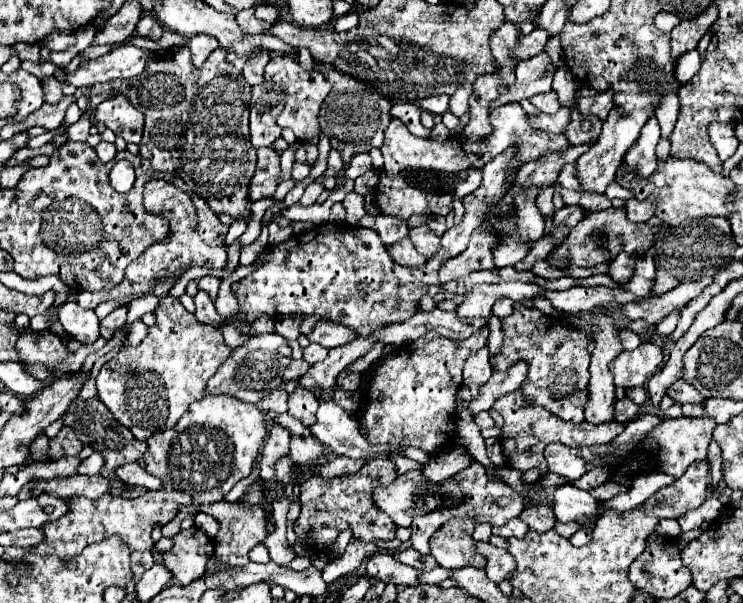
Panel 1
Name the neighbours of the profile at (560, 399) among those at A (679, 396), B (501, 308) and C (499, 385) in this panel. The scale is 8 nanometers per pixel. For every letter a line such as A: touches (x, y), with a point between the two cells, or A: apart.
A: apart
B: touches (511, 313)
C: touches (512, 365)

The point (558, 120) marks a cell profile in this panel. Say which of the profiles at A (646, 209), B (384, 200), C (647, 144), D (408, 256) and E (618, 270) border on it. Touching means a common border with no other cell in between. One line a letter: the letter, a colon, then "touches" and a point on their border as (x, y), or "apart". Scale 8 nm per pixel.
A: apart
B: touches (538, 128)
C: apart
D: apart
E: apart

